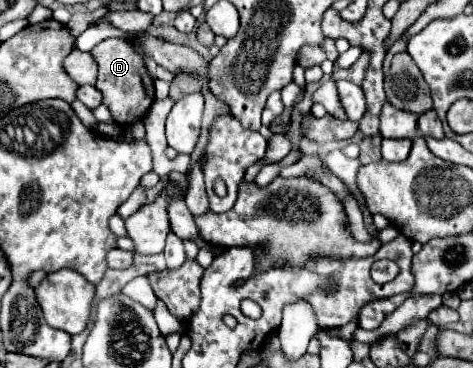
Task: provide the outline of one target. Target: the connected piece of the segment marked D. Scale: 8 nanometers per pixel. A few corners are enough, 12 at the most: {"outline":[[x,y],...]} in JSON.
{"outline":[[126,38],[92,50],[96,88],[120,126],[142,118],[154,84]]}

